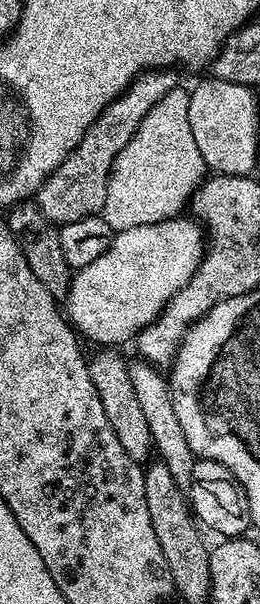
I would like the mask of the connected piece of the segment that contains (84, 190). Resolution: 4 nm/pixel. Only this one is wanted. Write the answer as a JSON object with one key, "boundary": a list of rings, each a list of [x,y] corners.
{"boundary":[[[146,69],[121,93],[97,118],[95,123],[83,135],[83,139],[67,159],[48,179],[41,184],[35,194],[35,204],[41,208],[43,215],[54,226],[75,223],[75,219],[98,216],[107,199],[107,183],[109,172],[113,169],[113,161],[123,151],[129,140],[135,135],[143,115],[167,95],[167,91],[178,88],[176,72],[169,69]]]}

